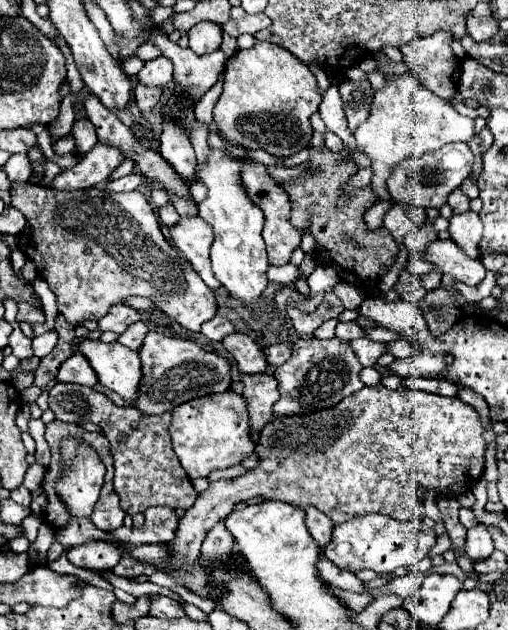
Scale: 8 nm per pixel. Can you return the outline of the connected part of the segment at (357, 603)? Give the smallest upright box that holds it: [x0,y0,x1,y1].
[329,588,373,612]

